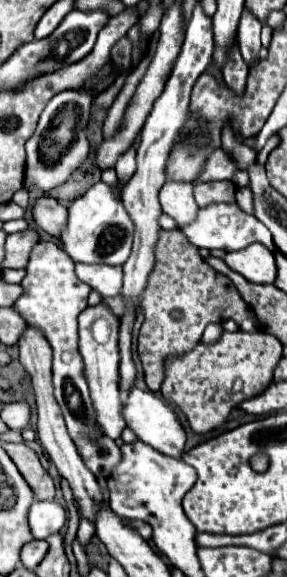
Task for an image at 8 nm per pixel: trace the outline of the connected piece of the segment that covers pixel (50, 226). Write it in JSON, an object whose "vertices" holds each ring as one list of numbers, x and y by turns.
{"vertices":[[41,197,33,203,31,211,39,229,47,231,53,237,59,237,61,229,67,223,67,207,63,207,59,201,51,197]]}

